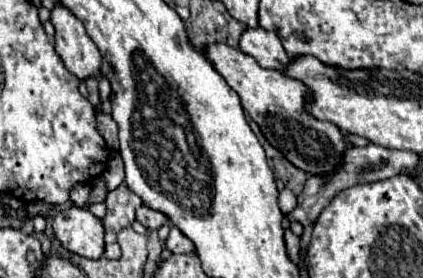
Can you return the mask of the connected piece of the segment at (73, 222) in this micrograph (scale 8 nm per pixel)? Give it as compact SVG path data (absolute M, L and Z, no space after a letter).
M70 207L54 217L56 239L72 253L86 259L104 255L104 225L86 207Z

